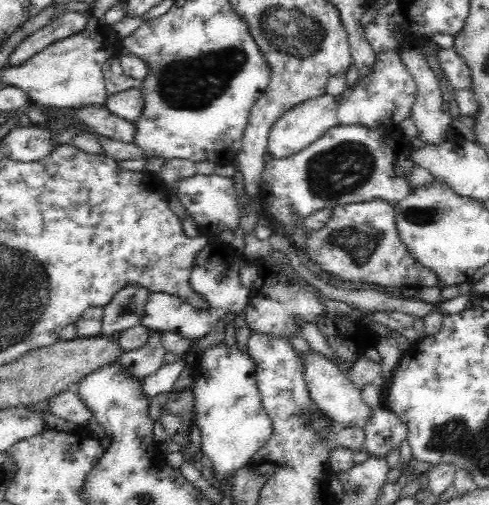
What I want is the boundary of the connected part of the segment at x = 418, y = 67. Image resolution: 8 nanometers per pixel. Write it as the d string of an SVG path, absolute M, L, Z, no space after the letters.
M410 47L401 50L404 66L412 73L416 81L415 101L411 110L411 117L420 132L423 145L442 144L446 141L446 132L451 118L442 109L442 87L440 80L426 60L419 53L419 49Z

